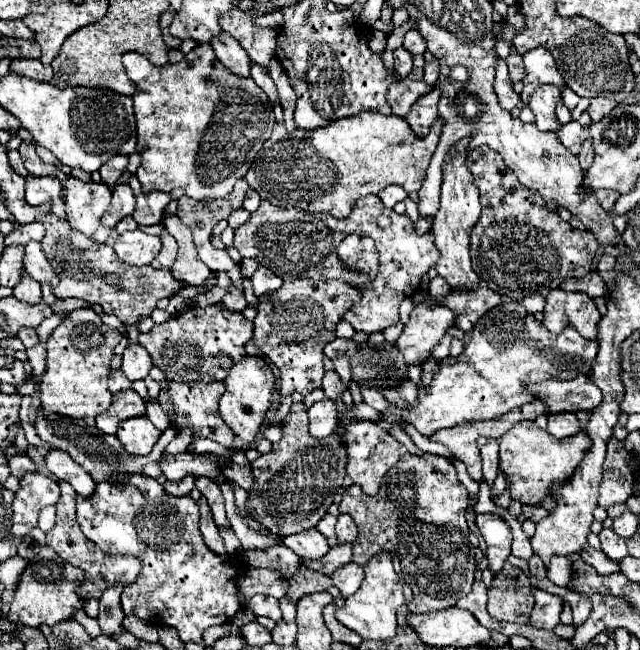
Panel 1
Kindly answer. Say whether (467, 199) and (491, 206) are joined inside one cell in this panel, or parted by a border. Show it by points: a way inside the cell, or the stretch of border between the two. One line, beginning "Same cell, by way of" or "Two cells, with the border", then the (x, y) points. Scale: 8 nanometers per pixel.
Two cells, with the border (469, 150), (466, 165), (474, 176), (474, 183), (479, 189), (479, 200), (482, 206), (480, 218), (476, 225), (474, 225), (472, 233)

